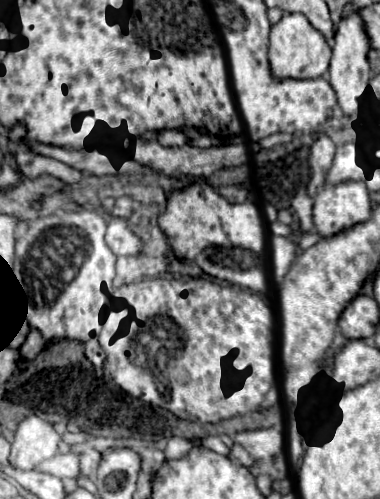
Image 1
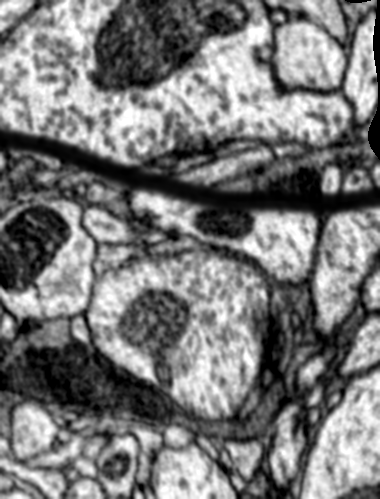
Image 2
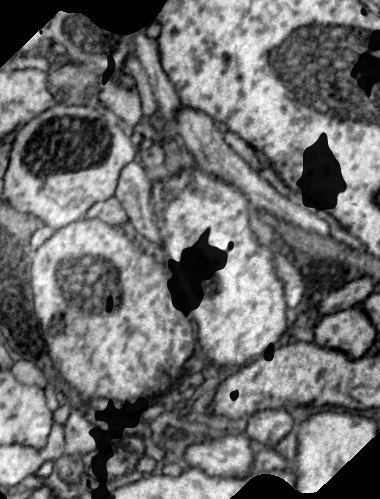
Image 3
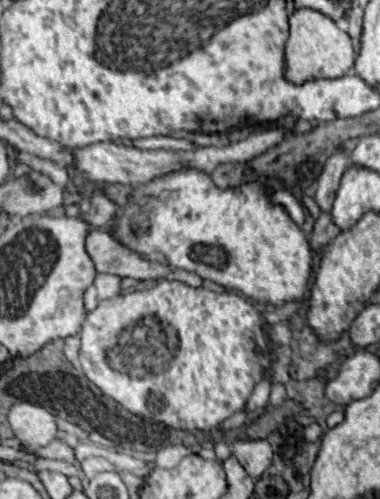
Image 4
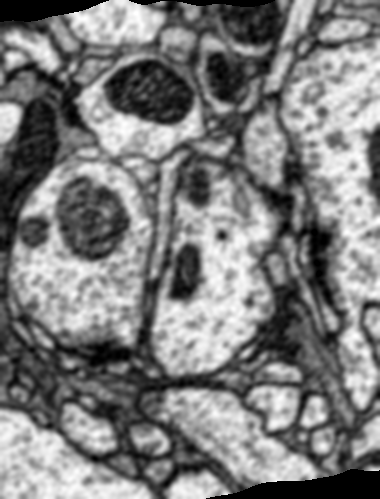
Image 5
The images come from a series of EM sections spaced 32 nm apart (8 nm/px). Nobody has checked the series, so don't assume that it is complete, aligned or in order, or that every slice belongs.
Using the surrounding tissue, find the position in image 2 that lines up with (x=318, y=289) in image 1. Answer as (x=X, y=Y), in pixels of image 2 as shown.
(x=341, y=257)

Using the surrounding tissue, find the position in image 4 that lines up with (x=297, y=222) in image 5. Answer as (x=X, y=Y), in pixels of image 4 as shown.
(x=188, y=146)

